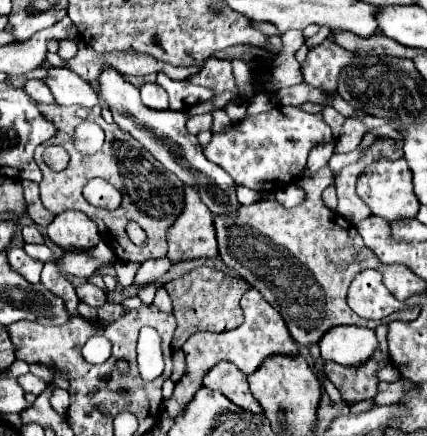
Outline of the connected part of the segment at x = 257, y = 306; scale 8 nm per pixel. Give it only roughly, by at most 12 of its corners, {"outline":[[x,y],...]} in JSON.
{"outline":[[256,289],[244,323],[194,333],[188,369],[162,417],[182,415],[220,361],[250,375],[270,355],[298,355],[282,315]]}

